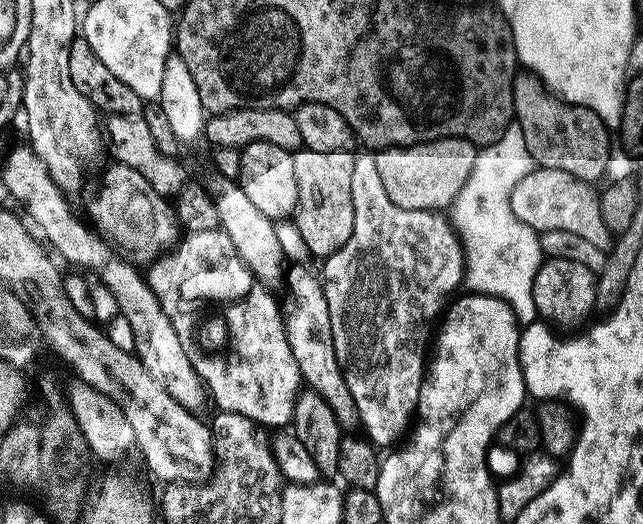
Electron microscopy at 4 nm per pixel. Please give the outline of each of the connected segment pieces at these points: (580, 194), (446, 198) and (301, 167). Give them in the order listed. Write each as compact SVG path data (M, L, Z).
M533 167L522 182L518 182L512 191L511 206L514 214L526 226L536 233L550 230L566 230L570 234L579 234L587 238L598 250L608 252L614 243L614 233L606 226L600 209L600 192L589 181L578 178L574 174L566 174L566 170Z
M449 136L409 148L385 148L375 153L378 178L382 178L382 186L386 186L386 194L394 206L439 213L449 209L462 186L466 186L477 151L477 145Z
M304 148L294 155L294 172L298 174L300 202L294 213L294 223L300 231L304 245L314 257L332 256L346 242L354 230L354 162L351 151L322 154L318 150Z

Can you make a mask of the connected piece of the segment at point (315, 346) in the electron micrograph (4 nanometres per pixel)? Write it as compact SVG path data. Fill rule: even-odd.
M296 262L291 266L296 270L288 270L292 273L292 288L296 288L296 296L300 296L300 308L296 308L296 316L292 321L284 321L284 329L288 335L290 348L294 350L294 360L298 362L301 381L311 391L316 392L330 410L334 410L334 418L338 418L341 429L359 429L361 427L360 414L354 406L354 398L350 394L350 386L346 386L344 369L336 359L334 350L334 338L330 326L330 310L324 297L324 286L321 279L312 274L311 270L303 263Z

